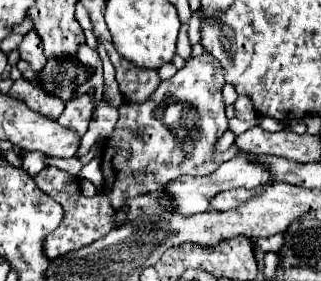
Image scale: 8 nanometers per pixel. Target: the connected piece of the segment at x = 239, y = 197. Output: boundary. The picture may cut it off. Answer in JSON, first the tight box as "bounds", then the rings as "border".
{"bounds":[210,187,266,211],"border":[[[244,187],[242,189],[230,189],[230,191],[222,191],[218,193],[212,203],[210,203],[210,209],[218,209],[218,211],[226,211],[226,209],[234,209],[234,207],[240,207],[246,199],[254,197],[254,195],[260,195],[260,191],[266,191],[266,187],[258,187],[258,191],[246,191]]]}

